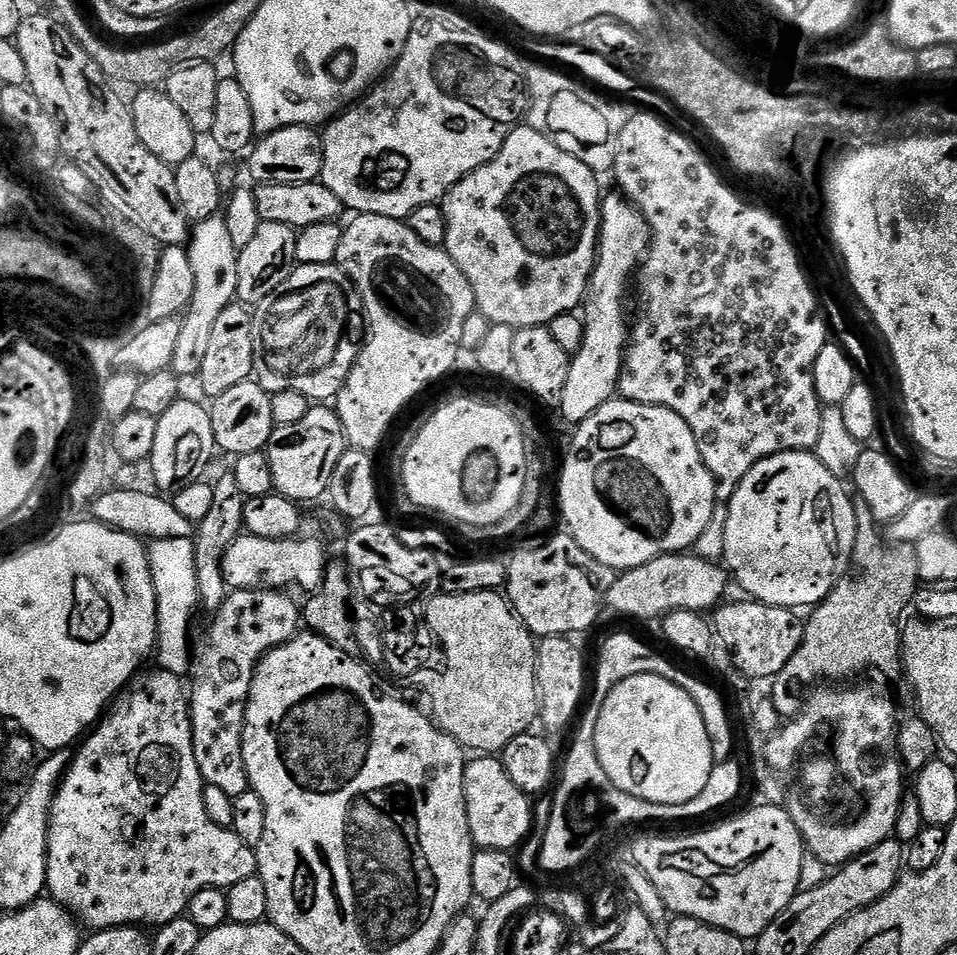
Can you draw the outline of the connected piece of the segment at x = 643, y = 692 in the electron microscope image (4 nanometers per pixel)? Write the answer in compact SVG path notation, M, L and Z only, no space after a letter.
M647 670L639 672L617 684L599 705L596 718L598 762L602 762L602 770L606 770L612 785L634 798L666 806L690 802L690 798L702 794L714 767L706 722L702 722L702 714L683 683L675 684L664 674Z

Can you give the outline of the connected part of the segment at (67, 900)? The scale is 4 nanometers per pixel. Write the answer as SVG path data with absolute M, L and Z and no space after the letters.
M144 670L133 676L128 681L128 685L120 691L120 695L116 697L107 715L87 733L86 739L75 749L68 771L64 773L64 779L60 781L56 801L52 803L50 834L48 835L48 865L46 866L48 886L46 892L67 912L72 913L77 921L88 930L128 925L147 926L146 924L152 924L151 926L159 926L165 924L187 913L188 904L194 898L194 894L198 894L198 890L207 888L227 890L230 886L234 886L234 882L242 882L242 878L250 878L257 875L258 872L253 848L246 846L246 842L242 842L242 838L238 838L238 834L210 822L210 814L206 814L206 802L202 802L205 782L198 770L198 762L194 758L192 710L189 697L186 695L186 688L180 685L183 684L181 677L163 670L155 671Z

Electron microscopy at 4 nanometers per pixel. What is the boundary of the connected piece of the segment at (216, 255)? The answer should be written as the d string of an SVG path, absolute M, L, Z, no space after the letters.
M223 215L206 218L206 222L191 229L186 245L190 267L194 270L194 298L182 313L178 343L174 350L171 371L181 378L195 377L199 373L206 354L210 351L210 338L214 335L214 321L222 310L236 300L238 290L238 258L240 253L230 240Z

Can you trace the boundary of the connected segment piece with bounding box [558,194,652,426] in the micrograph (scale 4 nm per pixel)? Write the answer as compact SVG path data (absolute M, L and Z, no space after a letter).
M615 194L616 196L605 195L600 202L600 238L596 246L596 264L592 267L592 277L588 283L588 294L582 305L582 319L584 322L584 337L582 338L582 350L578 350L575 356L571 357L568 366L568 377L566 378L566 390L562 390L562 402L558 405L558 412L561 412L566 419L572 423L572 426L579 426L586 418L590 418L596 411L603 406L605 402L613 399L617 395L618 385L620 383L620 372L624 369L624 354L630 343L630 328L626 323L624 324L624 295L629 295L630 285L634 280L634 273L637 271L638 265L643 261L644 253L648 251L649 244L652 243L652 231L646 222L644 215L642 215L636 205L628 200L622 194Z

